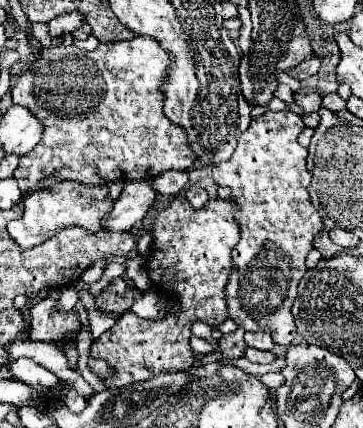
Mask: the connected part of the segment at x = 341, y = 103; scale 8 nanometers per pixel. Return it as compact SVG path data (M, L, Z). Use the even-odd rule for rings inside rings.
M334 91L334 93L326 93L322 97L322 105L328 107L330 111L340 111L340 109L346 109L346 101Z

